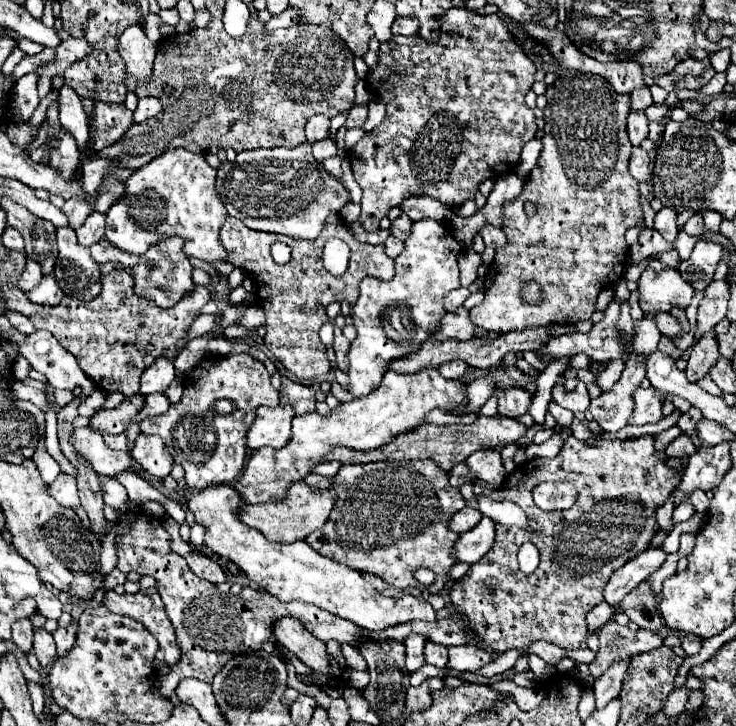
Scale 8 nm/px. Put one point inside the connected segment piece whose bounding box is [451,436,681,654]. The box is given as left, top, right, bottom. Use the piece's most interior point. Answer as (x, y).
(579, 548)

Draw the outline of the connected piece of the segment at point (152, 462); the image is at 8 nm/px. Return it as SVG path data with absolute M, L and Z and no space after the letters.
M139 434L131 450L131 456L155 478L169 476L173 466L173 458L165 450L165 444L157 434Z

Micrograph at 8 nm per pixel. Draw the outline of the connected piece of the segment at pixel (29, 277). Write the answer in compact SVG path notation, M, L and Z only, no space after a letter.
M27 260L27 266L25 266L25 272L21 274L19 278L19 288L23 292L29 292L31 288L35 288L43 278L43 272L41 272L41 266L33 260Z

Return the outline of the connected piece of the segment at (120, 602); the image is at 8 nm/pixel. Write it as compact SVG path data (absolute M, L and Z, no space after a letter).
M157 588L139 590L137 594L115 594L109 590L103 604L115 612L141 622L159 642L159 654L155 654L153 668L159 672L161 666L175 666L181 660L181 646L175 636L175 628L163 610L163 602Z

